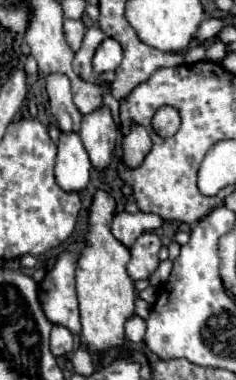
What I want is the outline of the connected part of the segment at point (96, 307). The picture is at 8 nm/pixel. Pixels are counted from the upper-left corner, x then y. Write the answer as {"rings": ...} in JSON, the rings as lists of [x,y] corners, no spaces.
{"rings":[[[97,189],[89,207],[87,231],[83,239],[83,249],[77,259],[77,297],[81,311],[81,341],[89,345],[91,353],[111,351],[113,347],[123,345],[125,341],[125,321],[135,311],[135,289],[133,281],[125,271],[129,261],[129,249],[111,235],[111,219],[117,213],[115,199],[105,191]]]}

